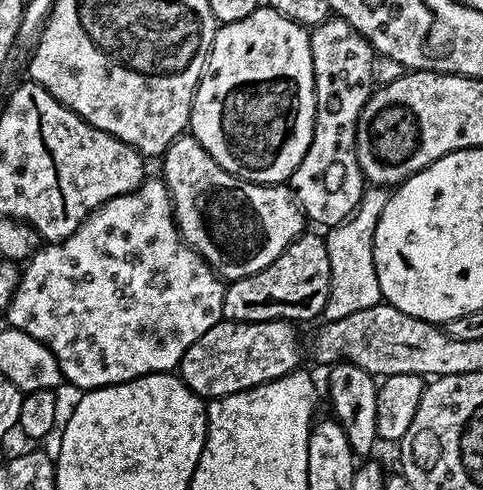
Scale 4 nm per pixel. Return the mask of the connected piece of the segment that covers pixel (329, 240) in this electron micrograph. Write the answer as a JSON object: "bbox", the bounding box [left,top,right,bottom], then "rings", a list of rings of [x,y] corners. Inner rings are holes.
{"bbox":[322,186,390,321],"rings":[[[366,186],[360,205],[353,215],[336,227],[330,228],[324,236],[332,277],[327,305],[322,311],[322,316],[327,321],[350,316],[360,309],[367,309],[382,302],[373,247],[375,229],[378,227],[379,217],[386,208],[390,194],[390,190],[386,187]]]}

